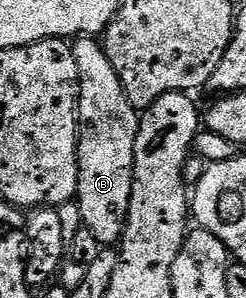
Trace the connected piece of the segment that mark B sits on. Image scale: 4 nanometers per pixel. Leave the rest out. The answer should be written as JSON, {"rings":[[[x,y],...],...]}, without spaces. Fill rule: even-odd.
{"rings":[[[80,37],[71,44],[74,61],[78,61],[80,102],[78,104],[78,189],[74,202],[81,209],[81,221],[101,245],[116,245],[124,238],[132,196],[134,145],[140,128],[137,108],[126,97],[110,57],[106,57],[101,40]]]}

